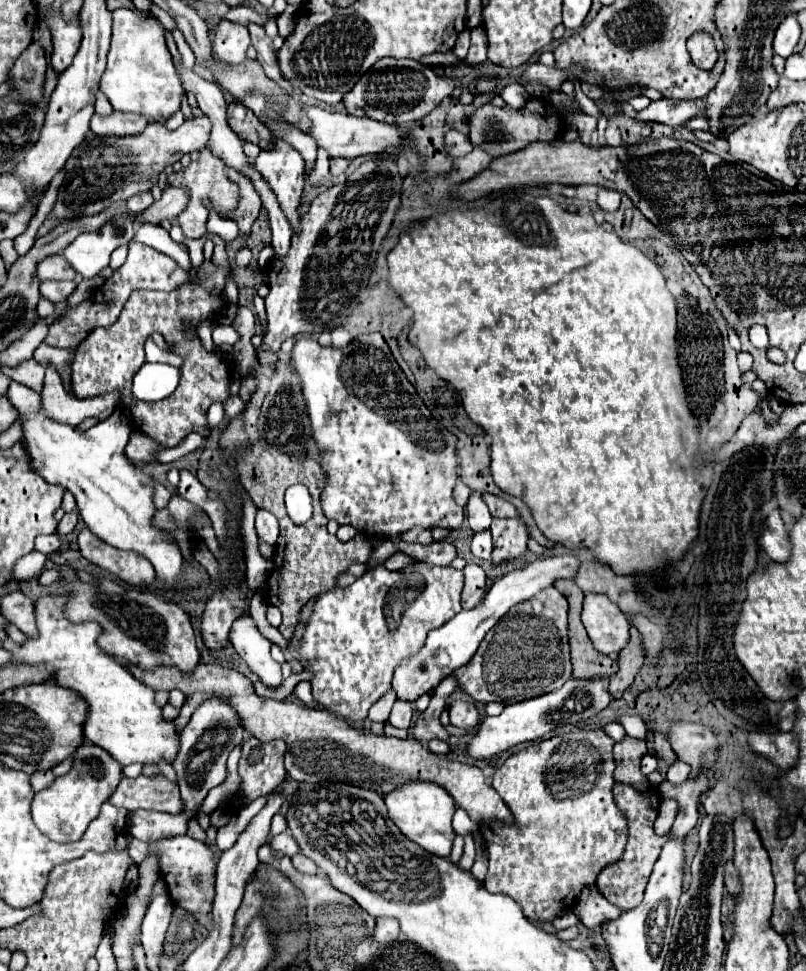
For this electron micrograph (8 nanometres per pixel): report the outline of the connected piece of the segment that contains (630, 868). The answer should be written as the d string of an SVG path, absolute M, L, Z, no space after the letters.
M615 784L613 786L613 794L617 800L617 806L627 814L629 820L629 842L627 842L627 850L621 858L621 862L607 866L599 876L597 876L597 890L617 908L631 910L635 908L641 900L643 900L643 892L645 892L645 884L649 882L649 876L653 872L653 864L657 862L663 844L669 840L669 834L665 836L657 836L653 832L653 822L657 818L659 812L659 804L661 804L661 794L659 794L659 786L649 784L643 792L635 790L629 784Z

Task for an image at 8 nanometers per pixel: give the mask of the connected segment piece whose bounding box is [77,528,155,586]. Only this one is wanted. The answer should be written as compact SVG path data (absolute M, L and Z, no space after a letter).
M87 528L79 532L77 544L79 544L79 552L91 564L109 570L111 574L119 576L123 582L131 586L149 586L155 580L155 570L151 562L147 562L141 554L125 552L109 544L103 544Z

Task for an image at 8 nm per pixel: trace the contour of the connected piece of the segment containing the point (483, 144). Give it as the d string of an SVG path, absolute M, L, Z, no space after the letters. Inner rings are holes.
M531 98L521 110L513 110L511 106L497 108L493 104L485 104L469 120L469 138L475 148L481 148L489 156L497 158L497 156L519 152L533 142L555 140L561 130L561 124L563 124L561 116L545 100L539 98Z

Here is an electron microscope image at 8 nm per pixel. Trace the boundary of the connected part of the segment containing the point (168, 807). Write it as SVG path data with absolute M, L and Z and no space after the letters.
M137 776L133 780L123 778L109 802L115 806L123 806L129 812L143 808L177 814L177 810L183 810L179 786L169 782L165 776Z

